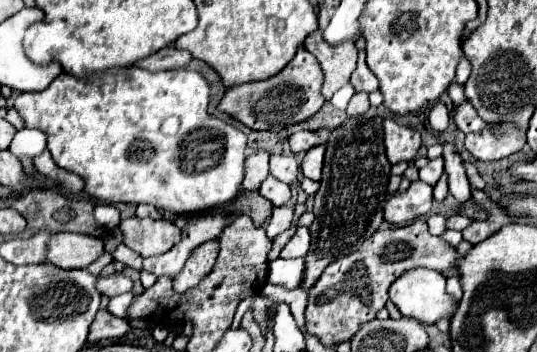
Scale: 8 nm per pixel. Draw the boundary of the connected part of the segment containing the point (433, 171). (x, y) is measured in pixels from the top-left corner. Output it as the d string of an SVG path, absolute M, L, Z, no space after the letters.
M441 157L436 159L431 159L423 169L419 169L419 179L425 181L425 183L434 186L439 178L441 173L444 172L444 160Z

